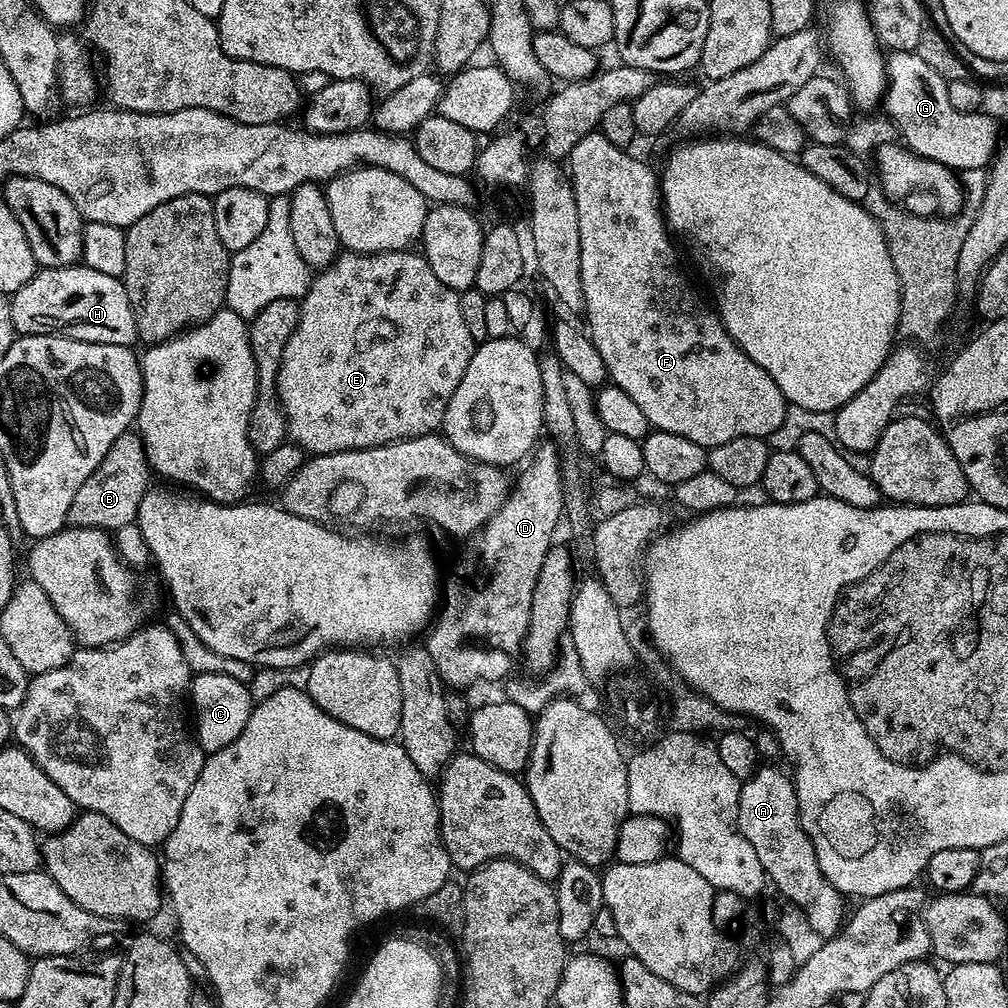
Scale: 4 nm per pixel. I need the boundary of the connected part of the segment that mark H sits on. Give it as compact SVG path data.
M82 262L61 268L40 268L36 275L26 282L17 292L11 293L12 326L20 336L68 336L71 340L113 344L114 346L135 345L138 340L136 315L128 292L121 277L101 274L90 270Z

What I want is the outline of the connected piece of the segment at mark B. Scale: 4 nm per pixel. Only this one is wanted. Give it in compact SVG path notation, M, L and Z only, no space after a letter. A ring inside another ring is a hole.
M135 431L124 432L114 438L114 446L106 450L106 458L98 462L94 474L82 482L78 494L74 494L74 502L70 502L68 524L77 528L124 528L135 525L138 506L147 494L150 481L148 459L144 453L144 444Z

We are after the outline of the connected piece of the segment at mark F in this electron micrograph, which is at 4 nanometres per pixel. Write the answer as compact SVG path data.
M599 130L586 134L574 146L570 157L570 179L574 198L578 206L578 234L580 235L580 265L582 266L582 294L584 295L583 315L588 316L587 335L592 337L598 354L602 354L602 362L608 367L608 380L616 384L642 409L646 414L649 425L655 431L669 432L670 434L682 434L682 438L690 438L690 442L698 442L703 448L722 446L722 442L730 442L730 438L742 438L743 436L759 436L768 438L783 424L786 418L789 403L784 399L782 390L778 390L778 382L758 366L745 352L730 338L730 334L724 328L719 315L711 307L708 308L692 293L686 277L680 273L676 265L676 248L672 245L673 237L665 221L662 211L662 197L658 183L657 173L651 172L636 156L631 156L631 151L614 146L610 138L606 138Z

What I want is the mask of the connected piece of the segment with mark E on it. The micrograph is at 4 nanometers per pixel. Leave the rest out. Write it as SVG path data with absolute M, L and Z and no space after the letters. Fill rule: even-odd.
M416 250L403 252L379 252L366 254L365 252L345 251L336 257L327 268L321 268L311 277L307 292L299 301L300 317L294 334L286 342L286 350L282 354L280 369L276 375L276 393L288 423L288 435L291 443L304 449L312 456L334 454L342 450L355 448L373 448L383 444L393 444L399 440L409 440L415 436L427 436L435 433L441 427L443 415L453 397L466 366L470 365L471 356L475 354L478 343L470 336L469 327L462 318L459 306L460 293L456 292L446 282L442 282L430 270L428 259Z

